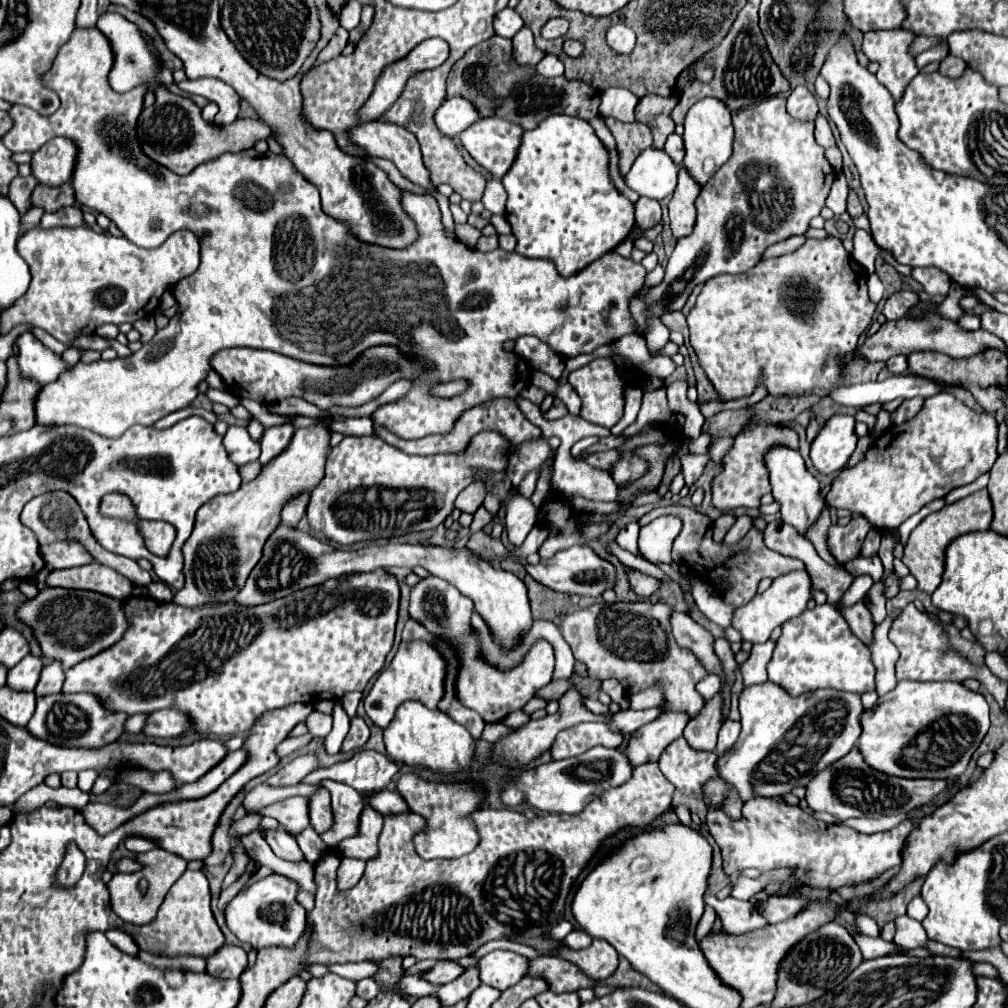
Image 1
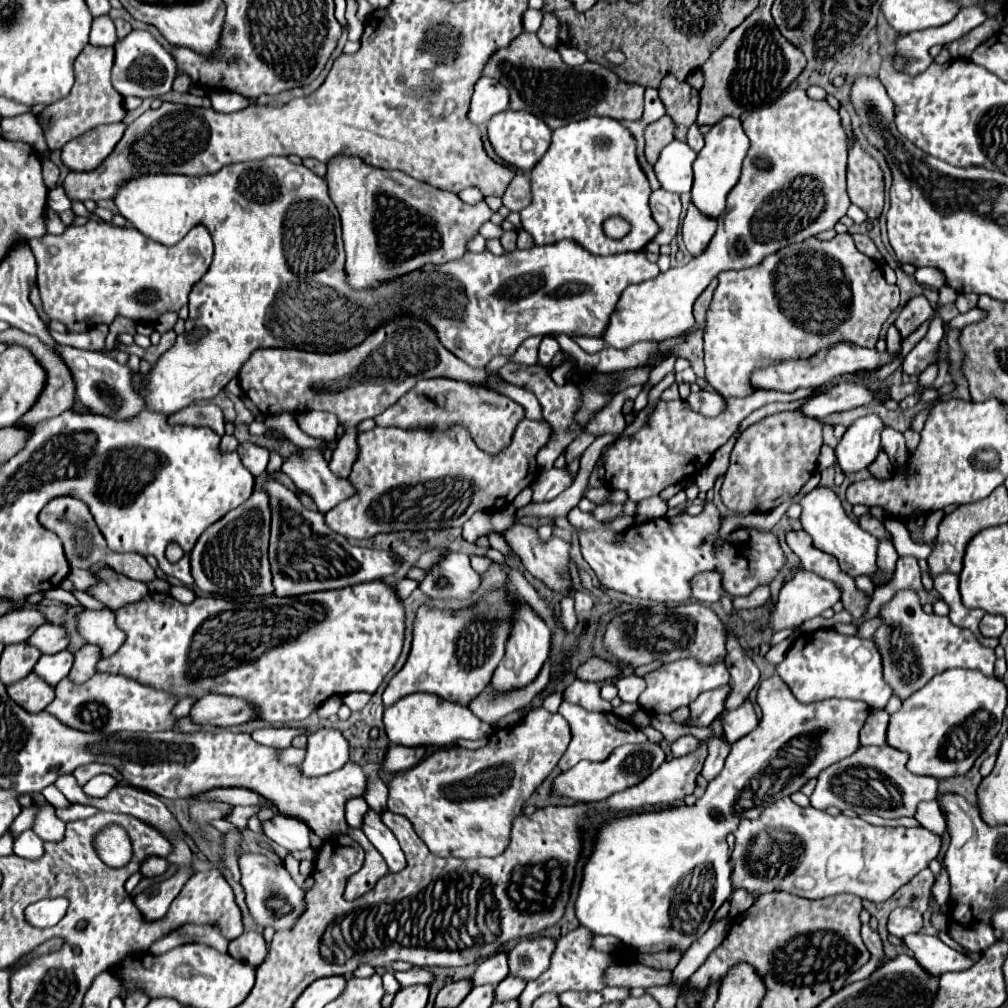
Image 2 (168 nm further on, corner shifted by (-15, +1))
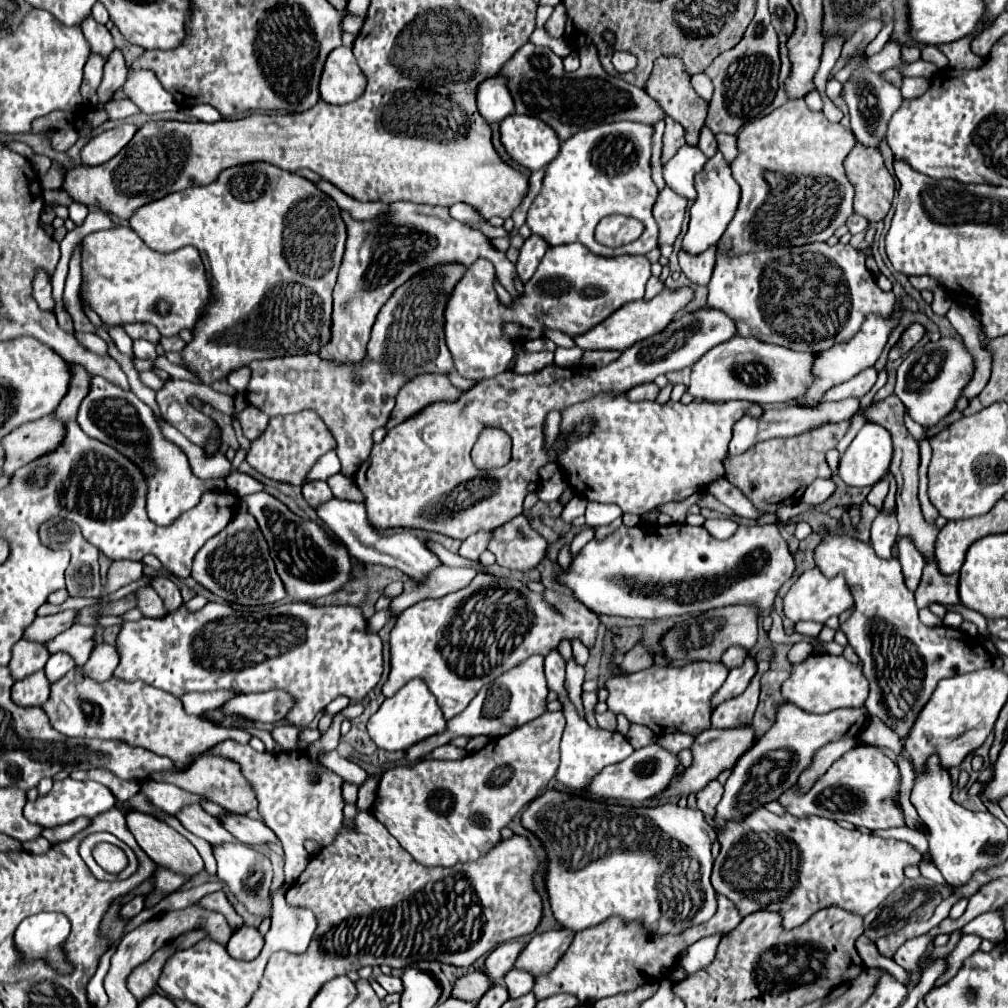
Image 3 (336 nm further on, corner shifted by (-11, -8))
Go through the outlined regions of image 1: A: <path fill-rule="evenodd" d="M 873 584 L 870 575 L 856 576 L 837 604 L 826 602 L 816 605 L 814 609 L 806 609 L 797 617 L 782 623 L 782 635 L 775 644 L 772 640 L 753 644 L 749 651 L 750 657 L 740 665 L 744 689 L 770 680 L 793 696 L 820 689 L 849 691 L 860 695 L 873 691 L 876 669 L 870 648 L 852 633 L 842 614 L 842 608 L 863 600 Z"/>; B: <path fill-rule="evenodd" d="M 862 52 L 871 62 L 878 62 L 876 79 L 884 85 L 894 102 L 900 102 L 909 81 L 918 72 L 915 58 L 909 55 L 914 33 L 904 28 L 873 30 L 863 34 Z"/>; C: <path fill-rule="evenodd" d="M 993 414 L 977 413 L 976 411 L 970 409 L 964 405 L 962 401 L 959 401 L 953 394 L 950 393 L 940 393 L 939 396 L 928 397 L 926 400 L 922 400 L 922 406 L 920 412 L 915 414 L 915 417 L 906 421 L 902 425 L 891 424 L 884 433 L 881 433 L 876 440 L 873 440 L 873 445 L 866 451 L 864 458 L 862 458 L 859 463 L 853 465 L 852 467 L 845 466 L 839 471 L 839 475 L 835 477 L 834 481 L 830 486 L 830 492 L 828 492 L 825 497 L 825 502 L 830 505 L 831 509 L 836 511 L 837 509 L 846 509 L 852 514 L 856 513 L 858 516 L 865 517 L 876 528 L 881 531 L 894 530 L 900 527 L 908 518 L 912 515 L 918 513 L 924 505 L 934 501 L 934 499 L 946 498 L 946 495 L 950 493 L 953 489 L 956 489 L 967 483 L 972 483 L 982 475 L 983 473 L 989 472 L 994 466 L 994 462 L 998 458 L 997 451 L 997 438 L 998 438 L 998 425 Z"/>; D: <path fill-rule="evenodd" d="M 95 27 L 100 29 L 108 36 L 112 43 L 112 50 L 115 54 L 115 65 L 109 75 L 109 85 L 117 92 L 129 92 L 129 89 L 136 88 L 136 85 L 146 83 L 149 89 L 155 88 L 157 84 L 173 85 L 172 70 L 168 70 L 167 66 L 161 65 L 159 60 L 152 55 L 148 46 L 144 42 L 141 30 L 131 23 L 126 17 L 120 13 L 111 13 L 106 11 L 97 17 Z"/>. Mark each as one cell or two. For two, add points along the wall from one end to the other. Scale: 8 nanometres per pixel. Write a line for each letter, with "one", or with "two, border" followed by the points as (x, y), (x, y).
A: two, border (775, 644), (766, 668), (766, 674), (769, 679)
B: one
C: one
D: one

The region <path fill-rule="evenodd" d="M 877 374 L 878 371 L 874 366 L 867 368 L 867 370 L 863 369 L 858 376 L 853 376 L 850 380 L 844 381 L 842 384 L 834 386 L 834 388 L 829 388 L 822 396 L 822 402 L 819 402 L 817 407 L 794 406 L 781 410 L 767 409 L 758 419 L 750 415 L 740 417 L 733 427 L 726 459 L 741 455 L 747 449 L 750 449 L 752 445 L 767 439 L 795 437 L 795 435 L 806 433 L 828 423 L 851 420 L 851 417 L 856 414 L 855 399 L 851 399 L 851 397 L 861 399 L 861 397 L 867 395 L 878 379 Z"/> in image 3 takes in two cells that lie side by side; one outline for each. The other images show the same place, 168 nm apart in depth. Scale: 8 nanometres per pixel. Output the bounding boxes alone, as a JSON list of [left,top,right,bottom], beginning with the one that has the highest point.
[[822,366,878,402],[726,397,855,459]]

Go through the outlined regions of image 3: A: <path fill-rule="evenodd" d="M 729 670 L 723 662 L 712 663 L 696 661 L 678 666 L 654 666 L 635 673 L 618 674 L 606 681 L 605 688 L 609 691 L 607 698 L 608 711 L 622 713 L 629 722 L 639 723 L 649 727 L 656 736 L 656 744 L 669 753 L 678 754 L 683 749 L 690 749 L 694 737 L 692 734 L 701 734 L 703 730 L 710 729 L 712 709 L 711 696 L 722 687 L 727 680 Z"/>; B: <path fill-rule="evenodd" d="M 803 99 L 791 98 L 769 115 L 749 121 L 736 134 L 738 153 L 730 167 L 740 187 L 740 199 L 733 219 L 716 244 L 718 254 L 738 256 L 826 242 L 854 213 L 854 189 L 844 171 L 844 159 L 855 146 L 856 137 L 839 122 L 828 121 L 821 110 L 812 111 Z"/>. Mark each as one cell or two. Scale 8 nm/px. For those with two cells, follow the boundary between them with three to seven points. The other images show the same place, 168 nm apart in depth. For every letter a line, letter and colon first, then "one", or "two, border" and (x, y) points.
A: two, border (691, 734), (671, 732), (656, 736)
B: one

